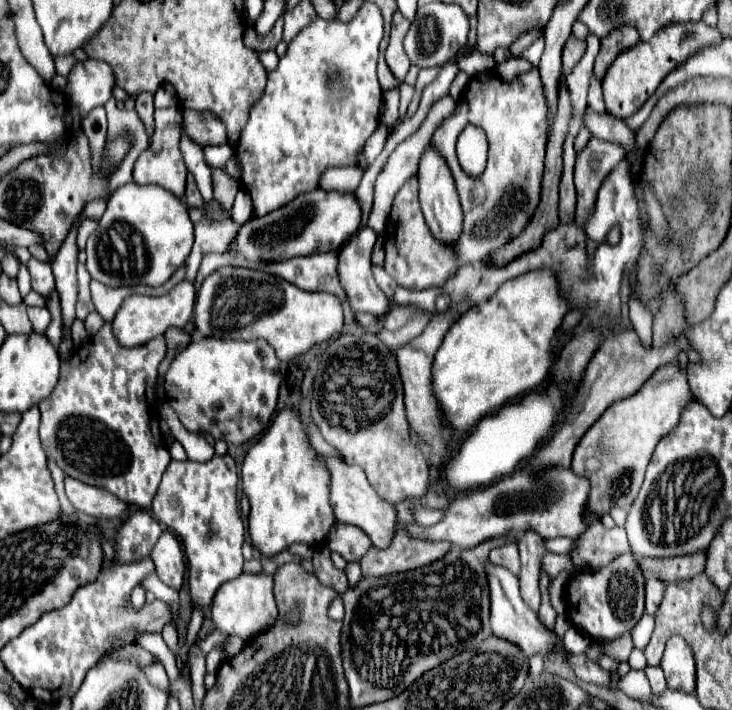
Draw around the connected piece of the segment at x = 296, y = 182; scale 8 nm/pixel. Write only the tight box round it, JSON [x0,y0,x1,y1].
[235,2,383,216]

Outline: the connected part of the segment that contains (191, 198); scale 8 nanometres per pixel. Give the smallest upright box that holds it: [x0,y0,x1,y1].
[185,174,203,208]

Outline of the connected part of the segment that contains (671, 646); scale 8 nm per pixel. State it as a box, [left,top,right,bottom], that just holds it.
[661,636,695,692]

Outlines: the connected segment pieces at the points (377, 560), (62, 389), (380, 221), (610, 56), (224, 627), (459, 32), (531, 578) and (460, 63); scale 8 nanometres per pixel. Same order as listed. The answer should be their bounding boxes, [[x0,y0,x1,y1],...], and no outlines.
[[361,528,449,576],[39,322,171,506],[367,124,439,234],[595,26,639,80],[213,574,277,640],[405,2,469,68],[519,532,545,610],[457,50,496,77]]

